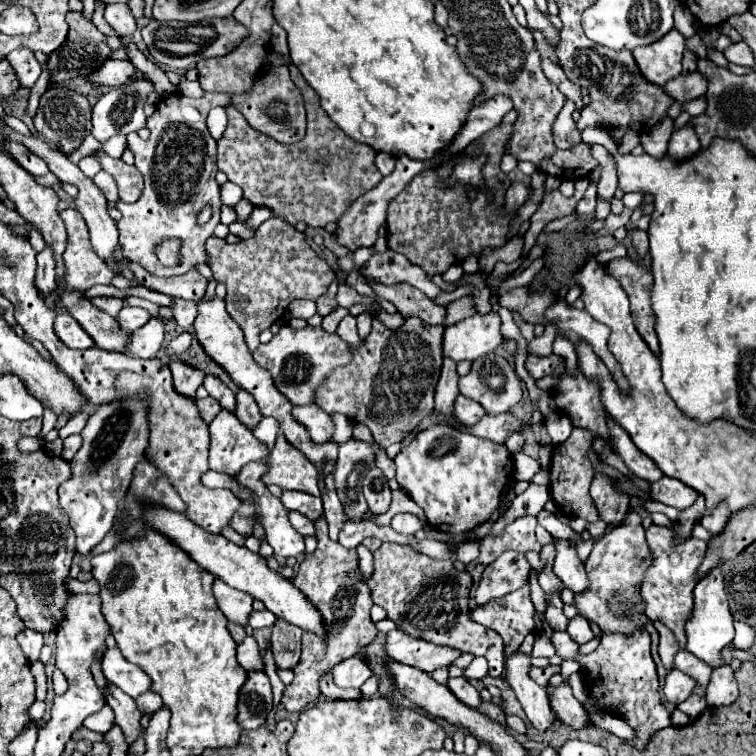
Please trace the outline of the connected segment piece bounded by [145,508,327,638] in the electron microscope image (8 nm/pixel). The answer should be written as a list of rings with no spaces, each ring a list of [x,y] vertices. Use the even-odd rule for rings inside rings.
[[[163,508],[159,512],[151,512],[151,516],[147,516],[145,522],[151,528],[155,528],[155,530],[163,532],[165,536],[169,536],[171,540],[175,540],[181,548],[185,548],[185,552],[199,566],[209,570],[213,576],[221,578],[223,582],[227,582],[229,586],[233,586],[237,590],[243,590],[243,592],[251,594],[253,598],[261,600],[267,606],[267,610],[271,610],[277,618],[283,618],[289,624],[299,626],[305,632],[313,632],[321,638],[327,634],[327,626],[325,626],[319,610],[315,610],[315,606],[307,600],[307,596],[303,592],[299,592],[299,588],[295,588],[285,576],[281,576],[277,570],[271,570],[267,566],[267,560],[261,554],[255,554],[245,546],[237,546],[237,544],[225,540],[223,536],[211,536],[209,532],[203,532],[203,528],[199,528],[197,524],[191,524],[191,520],[187,520],[183,514],[163,512]]]

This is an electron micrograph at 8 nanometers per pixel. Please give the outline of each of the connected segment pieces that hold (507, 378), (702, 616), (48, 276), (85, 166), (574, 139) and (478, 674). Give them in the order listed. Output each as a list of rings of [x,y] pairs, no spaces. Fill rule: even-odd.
[[[497,352],[481,356],[473,362],[473,368],[467,376],[459,378],[459,392],[475,402],[479,402],[487,414],[509,412],[521,400],[521,382],[513,370],[513,366]]]
[[[721,566],[713,568],[703,580],[699,580],[693,594],[695,594],[695,612],[685,626],[687,650],[693,652],[697,658],[705,660],[707,664],[711,664],[713,668],[717,668],[723,664],[723,660],[719,656],[721,648],[733,640],[733,616],[729,612],[729,600],[725,594],[725,580],[723,580]]]
[[[45,244],[43,252],[39,252],[37,256],[37,284],[39,284],[39,292],[43,292],[43,296],[47,292],[51,292],[51,288],[55,288],[55,258],[53,258],[53,248],[49,244]]]
[[[87,156],[87,158],[83,158],[83,160],[79,162],[79,168],[81,168],[81,172],[83,172],[85,176],[93,178],[93,176],[101,170],[101,162],[99,162],[97,156]]]
[[[567,100],[553,124],[553,142],[557,148],[573,148],[583,142],[581,132],[577,130],[575,120],[571,118],[573,110],[575,110],[575,102]]]
[[[473,658],[469,670],[471,670],[473,674],[465,674],[465,678],[477,678],[477,680],[483,678],[483,676],[485,676],[483,672],[487,672],[487,662],[485,662],[485,658]]]

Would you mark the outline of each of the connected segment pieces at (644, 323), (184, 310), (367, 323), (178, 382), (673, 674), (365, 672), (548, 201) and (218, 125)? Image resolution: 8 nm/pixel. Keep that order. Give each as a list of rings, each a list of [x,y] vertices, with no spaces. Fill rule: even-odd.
[[[615,258],[605,266],[605,270],[613,278],[617,278],[623,290],[627,292],[637,332],[643,336],[643,340],[649,344],[653,352],[659,352],[655,314],[651,310],[651,288],[653,288],[651,272],[633,262],[631,258]]]
[[[171,298],[171,300],[173,300],[171,312],[173,312],[177,324],[183,326],[185,330],[191,330],[193,320],[195,320],[195,316],[197,316],[197,302],[183,300],[183,298]]]
[[[361,312],[357,316],[357,328],[359,328],[359,336],[365,340],[371,332],[371,314],[369,312]]]
[[[171,360],[169,368],[175,380],[175,388],[179,388],[179,392],[183,392],[185,396],[195,396],[195,390],[203,384],[203,370],[181,360]]]
[[[671,670],[665,678],[665,688],[663,688],[665,700],[677,706],[677,704],[681,704],[683,700],[687,700],[691,696],[693,686],[695,686],[693,678],[683,674],[681,670]]]
[[[353,656],[339,662],[331,670],[331,674],[333,674],[333,682],[339,688],[359,688],[371,676],[371,670],[367,668],[363,656]]]
[[[580,178],[575,181],[575,193],[571,198],[565,198],[559,190],[549,192],[537,212],[530,219],[530,228],[524,235],[524,246],[520,259],[524,259],[530,252],[536,239],[549,222],[563,218],[571,212],[575,212],[575,206],[583,198],[584,192],[589,186],[588,178]]]
[[[213,108],[207,116],[207,128],[211,132],[211,136],[215,140],[219,140],[225,132],[225,126],[227,126],[227,116],[225,116],[225,110],[223,108]]]

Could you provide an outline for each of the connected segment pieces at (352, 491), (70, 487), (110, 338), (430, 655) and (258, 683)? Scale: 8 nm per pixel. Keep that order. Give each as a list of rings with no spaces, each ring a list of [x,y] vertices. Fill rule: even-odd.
[[[349,438],[347,442],[339,444],[335,486],[337,496],[347,508],[351,520],[359,520],[367,510],[361,482],[365,472],[375,466],[375,448],[379,448],[377,442],[363,442],[357,438]]]
[[[135,398],[119,400],[119,404],[103,404],[99,406],[87,420],[87,426],[81,432],[83,446],[73,456],[71,464],[71,476],[59,486],[59,502],[63,510],[69,516],[71,528],[75,532],[75,550],[81,556],[87,556],[89,550],[103,538],[103,532],[111,528],[115,516],[119,514],[119,500],[123,500],[127,492],[127,484],[131,482],[133,470],[143,458],[145,446],[147,446],[147,404],[137,402]]]
[[[63,292],[63,300],[57,304],[59,308],[67,308],[69,314],[83,326],[83,330],[95,340],[95,344],[103,350],[123,352],[131,334],[119,328],[119,322],[95,308],[89,300],[83,300],[79,292]]]
[[[397,628],[387,634],[385,650],[393,660],[419,666],[423,672],[433,672],[435,668],[449,666],[459,656],[459,650],[455,648],[435,646],[433,642],[413,638],[405,632],[399,632]]]
[[[247,672],[247,682],[239,690],[237,702],[237,722],[243,730],[253,730],[265,724],[273,708],[271,684],[265,672]]]

